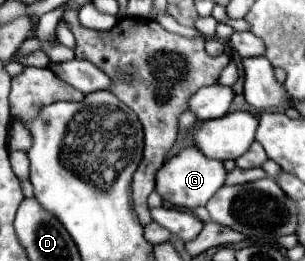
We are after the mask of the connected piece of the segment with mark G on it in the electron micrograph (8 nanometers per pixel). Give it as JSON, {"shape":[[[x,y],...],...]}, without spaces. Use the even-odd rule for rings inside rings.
{"shape":[[[189,146],[189,148],[183,148],[177,156],[167,160],[157,170],[155,192],[163,198],[165,206],[195,210],[199,206],[205,206],[207,200],[225,184],[225,174],[227,172],[221,160],[211,160],[205,154],[201,154],[195,146]]]}

